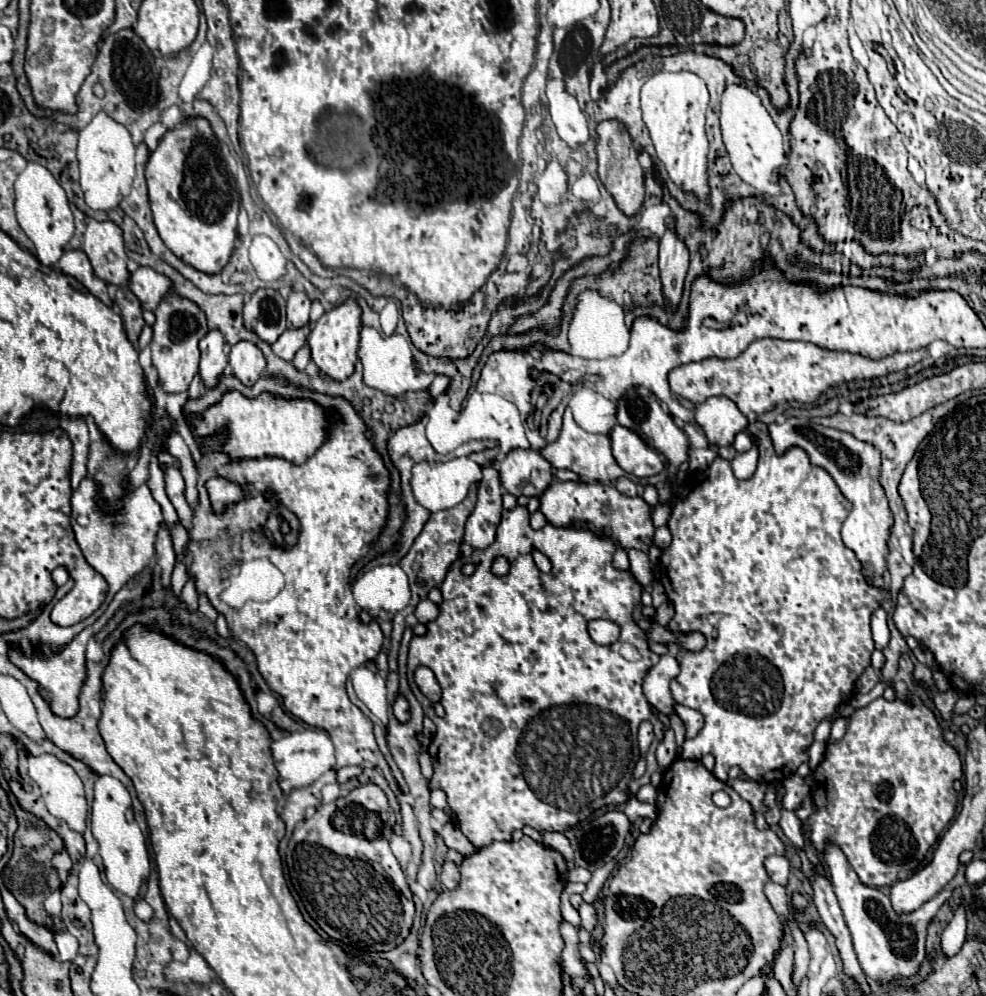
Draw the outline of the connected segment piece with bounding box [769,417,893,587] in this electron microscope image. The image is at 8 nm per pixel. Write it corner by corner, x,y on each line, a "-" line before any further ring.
789,417
783,425
777,423
769,425
769,437
775,445
777,455
783,455
791,447
801,447
809,455
811,465
823,467
833,477
833,481
837,483
837,487
853,507
843,523
843,531
841,531
843,543
855,551
855,555
863,565
863,571
867,571
869,581
881,587
885,565
887,565
887,553
889,553
887,539
889,539
889,529
893,525
893,519
887,507
887,497
879,483
879,461
881,461
879,451
865,441
857,441
849,433
829,429
809,419
797,419
797,417

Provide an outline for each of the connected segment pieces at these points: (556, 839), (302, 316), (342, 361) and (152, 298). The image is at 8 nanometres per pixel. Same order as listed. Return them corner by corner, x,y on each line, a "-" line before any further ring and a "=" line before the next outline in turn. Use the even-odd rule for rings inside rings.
549,831
549,833
541,833
541,835
543,835
543,843
545,843
547,847
557,849
567,861
573,861
573,849
571,849
571,843
569,843
569,839
567,839
563,833
=
293,291
287,301
287,321
291,327
303,327
309,323
311,313
311,299
305,295
305,291
=
347,299
345,303
341,303
339,307
335,307
333,311
325,313
315,329
311,331
309,339
307,339
307,347
311,351
311,359
315,361
315,365
319,367
319,371
335,381
343,381
347,379
357,363
357,345
359,345
359,329
361,329
361,309
355,301
=
139,267
129,277
129,289
139,299
141,307
147,311
153,311
159,301
171,291
171,281
149,267

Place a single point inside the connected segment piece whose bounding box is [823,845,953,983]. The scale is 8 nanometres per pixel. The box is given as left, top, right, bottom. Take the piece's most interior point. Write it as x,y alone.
890,947

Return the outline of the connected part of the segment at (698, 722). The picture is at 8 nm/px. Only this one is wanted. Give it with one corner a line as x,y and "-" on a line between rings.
677,705
677,713
681,717
681,721
685,723
685,729
687,729
687,739
693,739
699,729
703,727
703,717
701,713
697,713
695,709
689,709
689,707
683,707
683,705

